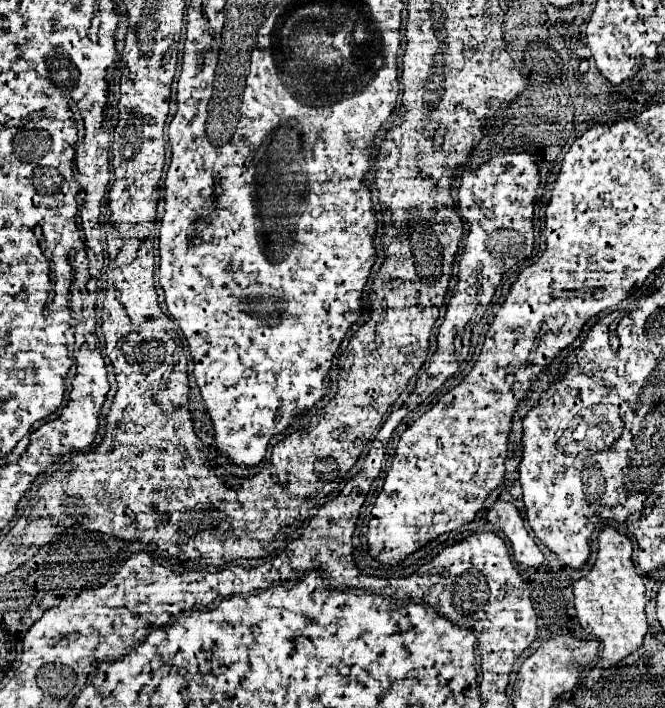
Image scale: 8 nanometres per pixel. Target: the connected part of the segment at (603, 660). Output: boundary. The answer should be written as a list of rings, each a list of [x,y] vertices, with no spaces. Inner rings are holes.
[[[604,525],[604,529],[598,535],[596,563],[592,565],[592,569],[582,579],[578,579],[574,583],[574,597],[576,597],[574,607],[576,607],[578,621],[580,621],[582,629],[588,635],[598,637],[598,641],[602,645],[600,661],[598,661],[600,667],[616,665],[620,659],[634,653],[642,645],[644,635],[648,631],[648,623],[646,623],[646,615],[644,615],[644,583],[642,583],[642,577],[636,573],[636,567],[632,563],[632,543],[624,533],[616,531],[610,525]]]

